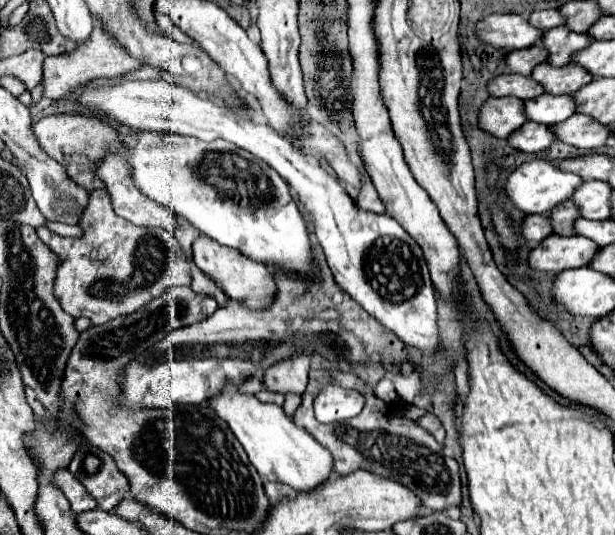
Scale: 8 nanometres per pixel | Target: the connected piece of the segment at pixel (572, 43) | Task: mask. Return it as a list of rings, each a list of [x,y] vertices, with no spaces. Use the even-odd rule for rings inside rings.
[[[555,27],[551,31],[545,31],[541,37],[541,45],[547,49],[549,57],[547,63],[555,67],[563,67],[571,61],[571,55],[583,47],[587,47],[591,39],[585,33],[573,33],[567,27]]]

